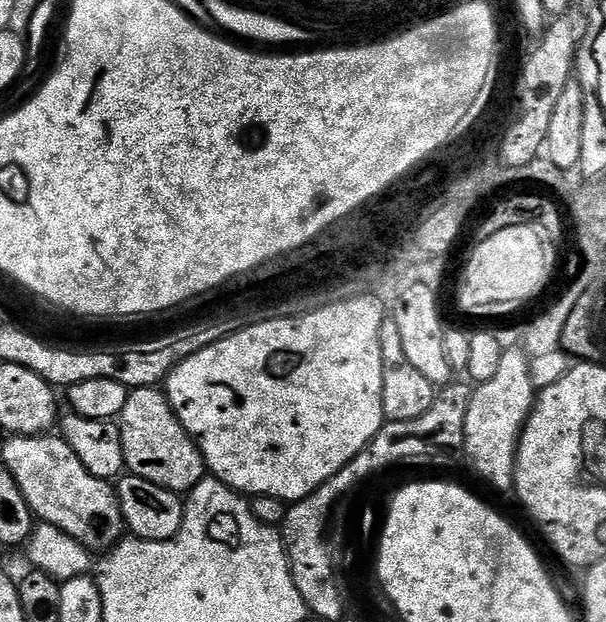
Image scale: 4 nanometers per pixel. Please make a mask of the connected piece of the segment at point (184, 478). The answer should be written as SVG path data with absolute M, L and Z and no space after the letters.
M159 387L133 388L126 398L126 406L120 411L118 427L122 446L124 447L124 462L127 471L138 478L146 478L146 482L154 482L154 486L162 486L177 494L187 494L199 480L206 475L204 455L196 447L191 434L182 426L180 419L174 414L167 395Z

